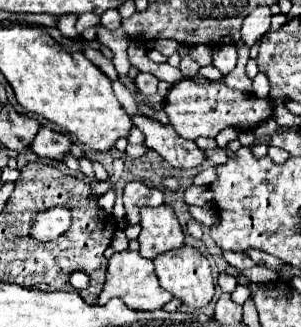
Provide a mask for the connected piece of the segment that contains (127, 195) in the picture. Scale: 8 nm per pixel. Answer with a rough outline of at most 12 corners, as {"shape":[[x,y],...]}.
{"shape":[[129,181],[123,189],[126,216],[119,229],[139,223],[139,207],[157,207],[163,191],[141,181]]}

